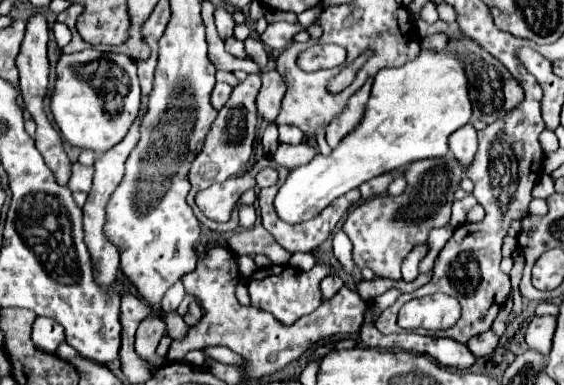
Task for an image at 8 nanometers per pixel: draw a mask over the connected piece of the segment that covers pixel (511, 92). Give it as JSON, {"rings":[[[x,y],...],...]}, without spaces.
{"rings":[[[438,19],[434,25],[426,25],[424,21],[414,21],[414,27],[422,37],[424,35],[434,35],[434,33],[440,33],[440,31],[448,37],[446,51],[450,55],[454,55],[466,71],[468,97],[470,97],[470,103],[472,103],[472,115],[476,119],[482,119],[484,123],[494,123],[496,119],[506,115],[510,109],[514,109],[524,99],[524,91],[522,91],[520,83],[510,75],[510,71],[502,63],[498,63],[498,59],[494,59],[488,51],[482,51],[482,47],[474,39],[464,35],[460,29],[450,29],[448,23],[444,23],[442,19]]]}

